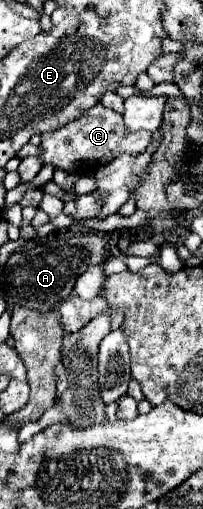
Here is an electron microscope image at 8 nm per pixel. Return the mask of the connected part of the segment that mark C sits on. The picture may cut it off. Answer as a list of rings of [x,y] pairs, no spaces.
[[[98,103],[88,111],[88,115],[80,117],[78,121],[72,121],[70,125],[66,125],[58,131],[44,133],[42,143],[40,143],[40,147],[42,147],[40,161],[42,161],[42,165],[50,163],[50,165],[54,165],[54,169],[62,169],[66,173],[86,175],[86,173],[94,173],[100,165],[106,165],[124,153],[128,153],[128,155],[144,153],[151,141],[152,133],[148,131],[130,133],[124,127],[120,113],[114,113],[112,109],[106,109]]]

